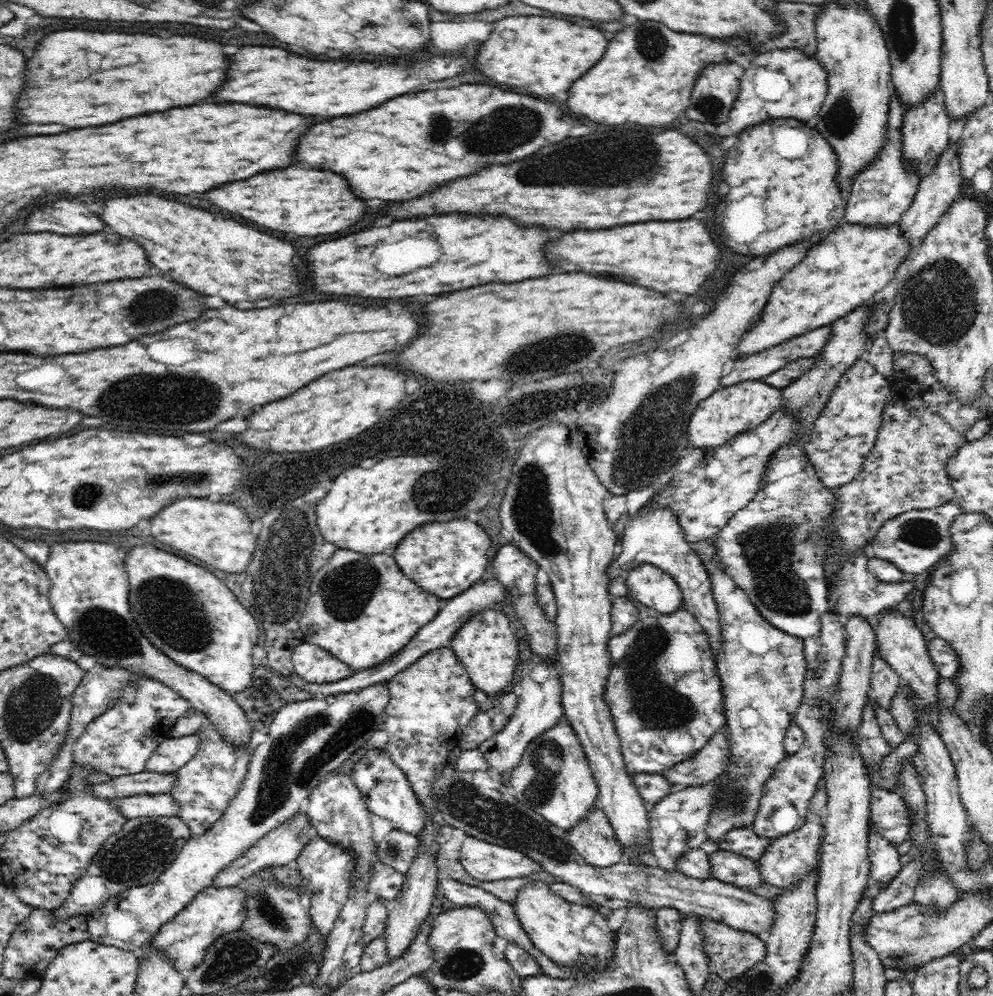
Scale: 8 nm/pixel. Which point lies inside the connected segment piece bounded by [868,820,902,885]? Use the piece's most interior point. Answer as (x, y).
(884, 859)

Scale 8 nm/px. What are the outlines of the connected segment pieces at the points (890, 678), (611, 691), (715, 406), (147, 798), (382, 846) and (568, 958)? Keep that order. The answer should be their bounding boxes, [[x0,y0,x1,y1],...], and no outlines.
[[871,648,900,711],[604,606,727,774],[688,380,782,447],[111,794,178,819],[376,829,418,875],[512,880,616,976]]

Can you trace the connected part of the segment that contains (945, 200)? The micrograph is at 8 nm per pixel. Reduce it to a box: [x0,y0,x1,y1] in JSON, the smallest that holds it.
[898,143,962,253]

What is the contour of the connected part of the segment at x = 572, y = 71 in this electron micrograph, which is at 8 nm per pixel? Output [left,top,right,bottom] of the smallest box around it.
[476,16,608,96]

